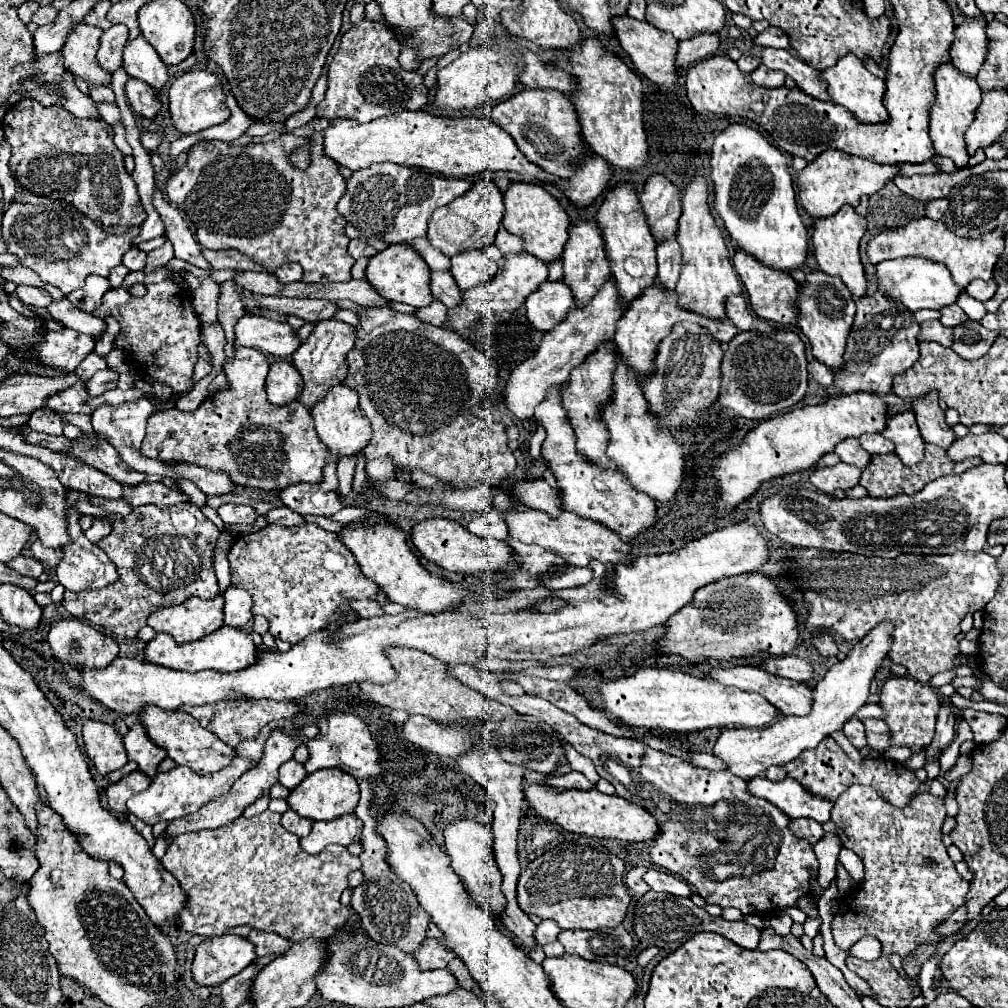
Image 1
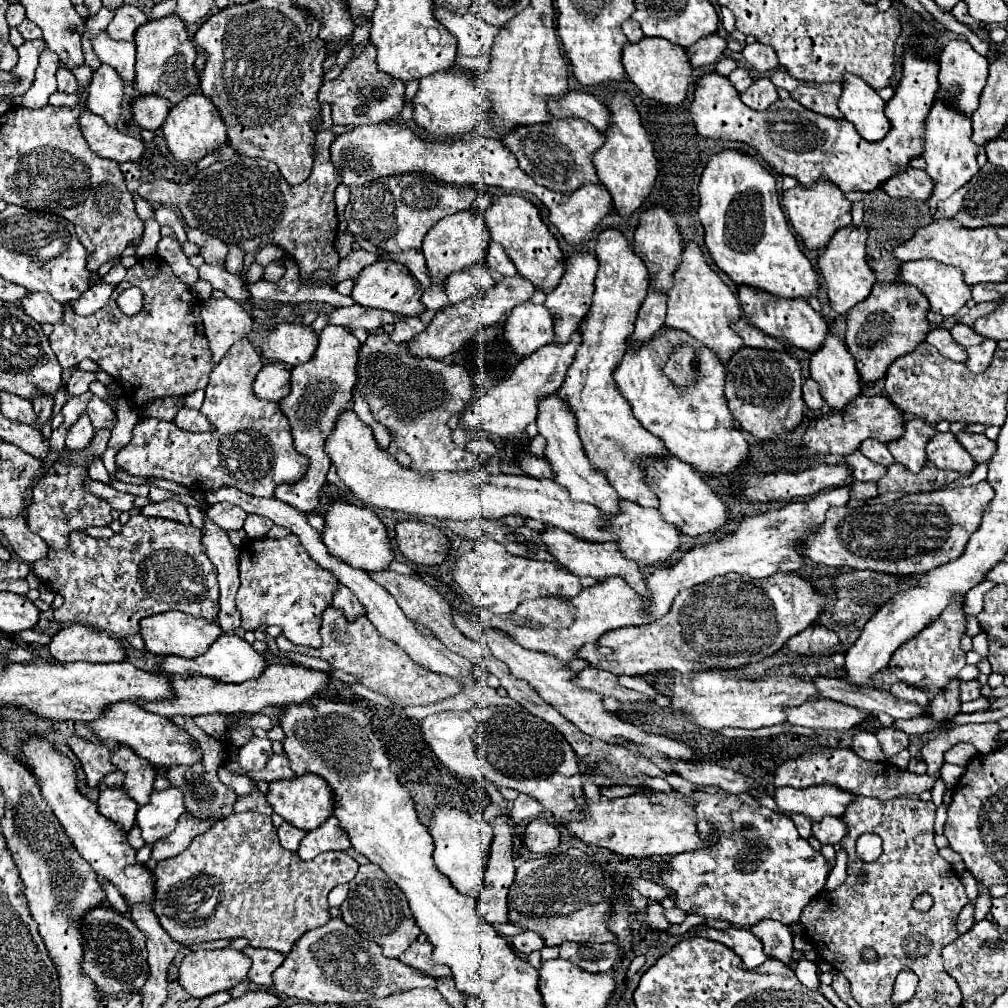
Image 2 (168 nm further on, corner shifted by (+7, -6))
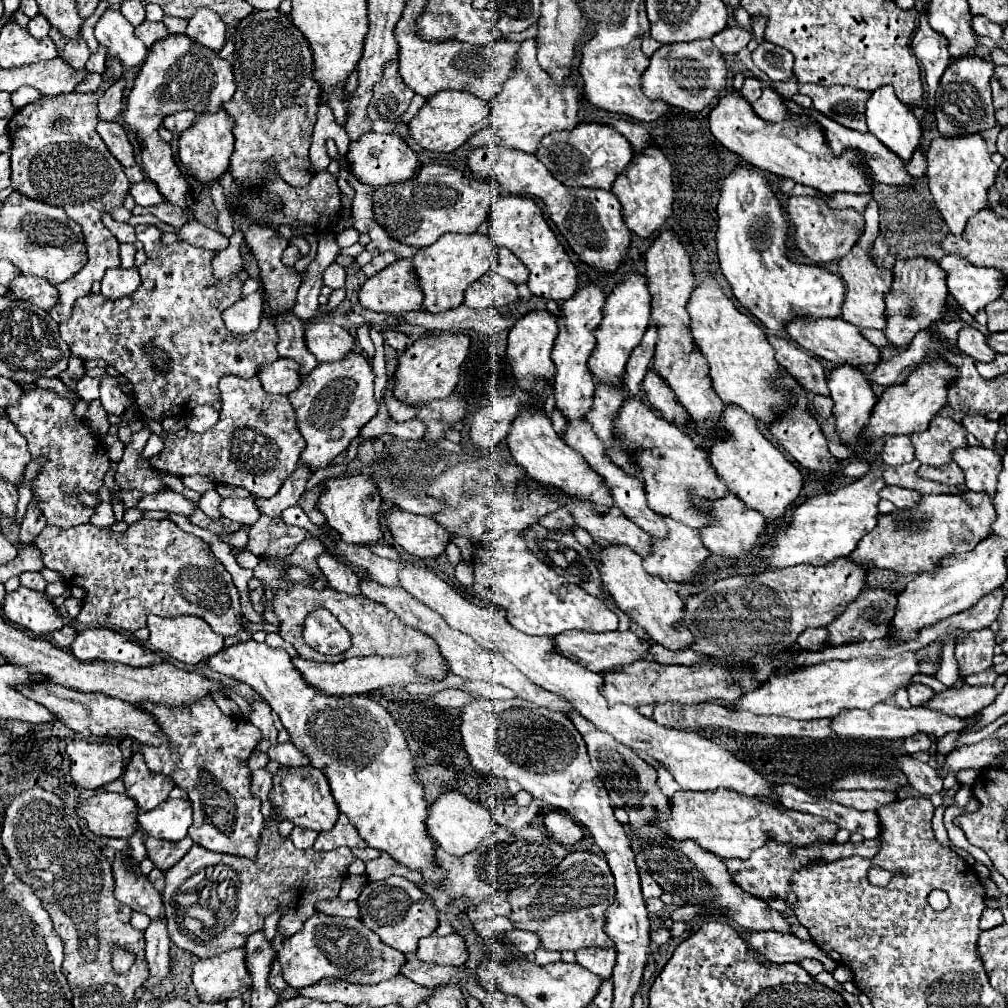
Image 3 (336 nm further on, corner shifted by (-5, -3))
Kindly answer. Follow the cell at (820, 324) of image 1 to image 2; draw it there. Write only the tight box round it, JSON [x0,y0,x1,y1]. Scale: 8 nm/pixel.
[809,333,861,409]

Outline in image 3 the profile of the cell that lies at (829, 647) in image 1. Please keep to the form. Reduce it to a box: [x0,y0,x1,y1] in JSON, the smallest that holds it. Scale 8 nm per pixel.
[797,628,827,650]

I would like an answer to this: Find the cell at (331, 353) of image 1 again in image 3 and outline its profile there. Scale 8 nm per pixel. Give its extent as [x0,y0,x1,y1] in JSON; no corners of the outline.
[289,354,377,468]

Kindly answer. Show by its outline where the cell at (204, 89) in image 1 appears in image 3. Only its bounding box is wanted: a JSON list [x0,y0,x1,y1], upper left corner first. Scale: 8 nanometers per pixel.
[179,110,233,184]

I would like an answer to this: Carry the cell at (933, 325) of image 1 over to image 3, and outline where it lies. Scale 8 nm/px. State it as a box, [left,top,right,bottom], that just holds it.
[957,326,995,362]

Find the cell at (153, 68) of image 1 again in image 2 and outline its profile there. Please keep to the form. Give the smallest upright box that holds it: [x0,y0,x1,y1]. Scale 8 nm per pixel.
[93,31,135,85]

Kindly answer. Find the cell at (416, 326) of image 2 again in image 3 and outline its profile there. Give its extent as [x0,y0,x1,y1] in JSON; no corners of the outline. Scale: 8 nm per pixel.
[383,330,409,350]

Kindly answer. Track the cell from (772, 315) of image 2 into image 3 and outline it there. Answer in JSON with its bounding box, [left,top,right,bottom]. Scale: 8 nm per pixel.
[785,318,881,366]

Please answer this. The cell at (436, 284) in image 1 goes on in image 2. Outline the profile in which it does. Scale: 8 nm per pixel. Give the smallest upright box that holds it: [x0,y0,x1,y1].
[387,251,433,289]

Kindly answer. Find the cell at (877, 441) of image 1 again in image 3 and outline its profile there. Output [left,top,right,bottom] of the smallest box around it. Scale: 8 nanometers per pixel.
[881,436,915,466]

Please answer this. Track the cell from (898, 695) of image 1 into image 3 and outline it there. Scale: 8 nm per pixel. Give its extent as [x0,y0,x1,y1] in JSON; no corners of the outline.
[909,684,935,706]

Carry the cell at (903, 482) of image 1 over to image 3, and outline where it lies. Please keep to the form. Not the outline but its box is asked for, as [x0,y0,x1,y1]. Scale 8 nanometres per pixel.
[921,462,965,486]

